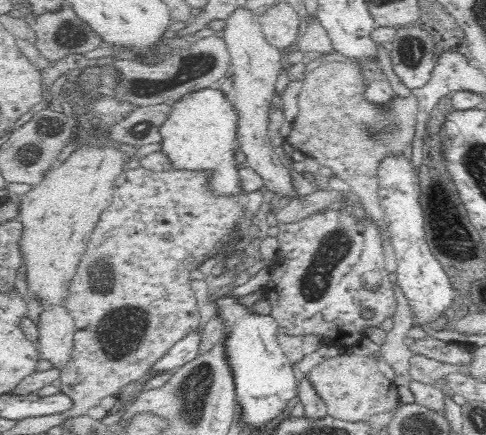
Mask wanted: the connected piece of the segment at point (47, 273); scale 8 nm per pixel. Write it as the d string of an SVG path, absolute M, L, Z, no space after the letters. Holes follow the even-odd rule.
M103 135L100 138L97 141L85 137L75 150L77 154L72 152L60 165L53 166L42 177L41 184L31 189L31 196L22 195L20 205L19 221L24 225L24 232L19 245L28 269L28 290L30 294L39 293L45 308L38 322L40 342L36 348L40 358L51 360L54 366L60 368L69 360L75 342L76 325L73 326L75 322L65 307L70 280L86 252L99 214L113 203L113 182L124 171L123 164L127 159L125 152L104 145ZM118 160L123 162L117 164ZM97 186L99 196L91 196Z

